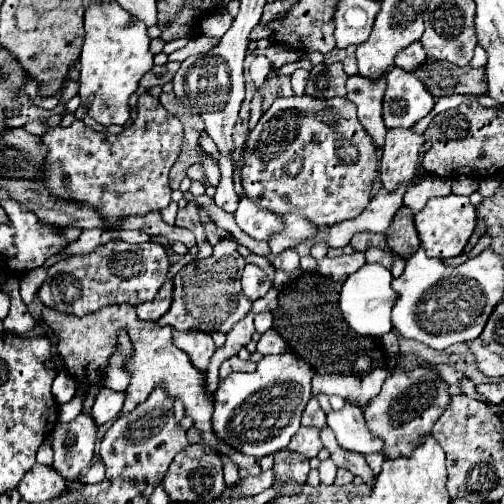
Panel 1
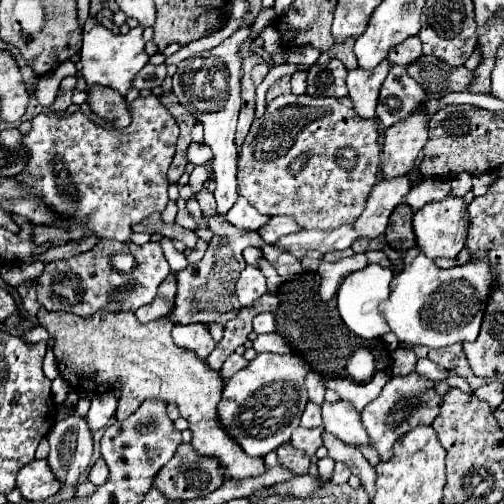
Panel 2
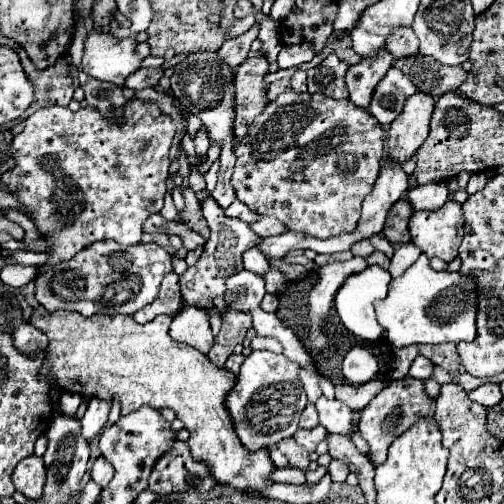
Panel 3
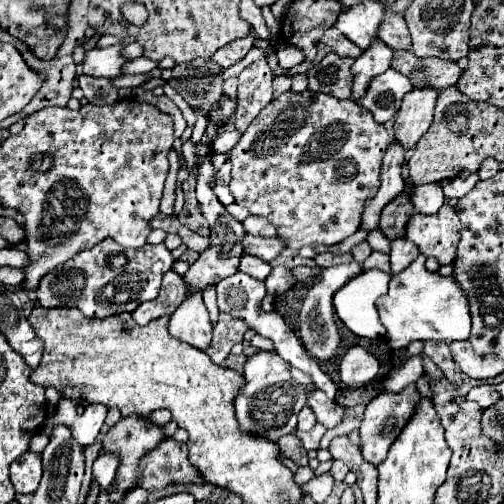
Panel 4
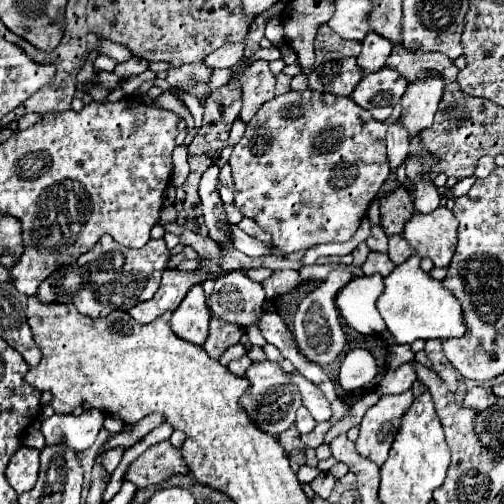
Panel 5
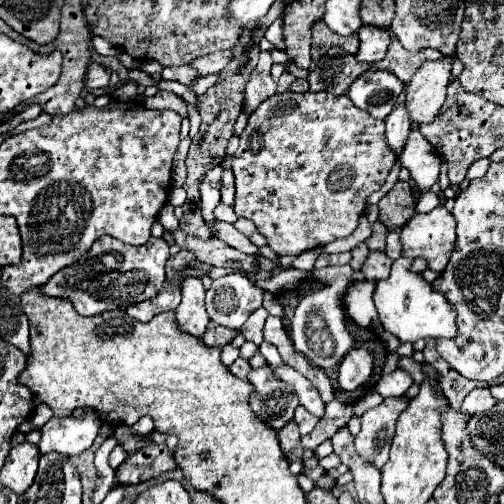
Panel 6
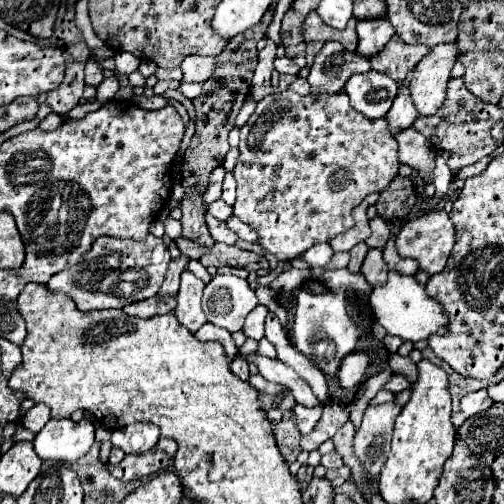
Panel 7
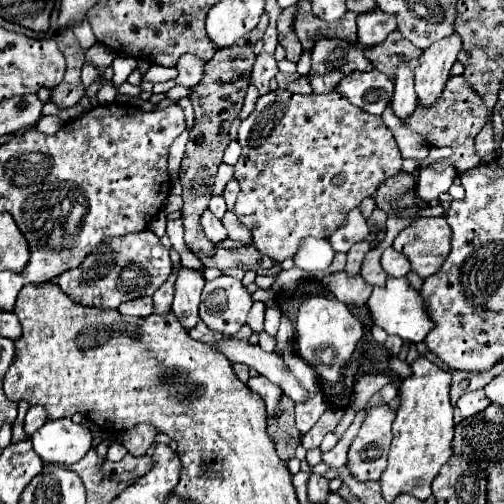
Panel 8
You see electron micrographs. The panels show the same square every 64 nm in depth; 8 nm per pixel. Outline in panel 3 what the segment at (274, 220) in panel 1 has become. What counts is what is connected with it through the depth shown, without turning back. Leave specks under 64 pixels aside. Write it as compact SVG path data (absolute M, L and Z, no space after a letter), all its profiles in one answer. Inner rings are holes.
M234 200L234 202L228 206L226 216L228 216L228 218L238 218L238 220L242 220L242 222L246 222L246 224L254 224L254 222L260 220L260 214L252 212L252 210L250 210L244 202L240 202L240 200Z

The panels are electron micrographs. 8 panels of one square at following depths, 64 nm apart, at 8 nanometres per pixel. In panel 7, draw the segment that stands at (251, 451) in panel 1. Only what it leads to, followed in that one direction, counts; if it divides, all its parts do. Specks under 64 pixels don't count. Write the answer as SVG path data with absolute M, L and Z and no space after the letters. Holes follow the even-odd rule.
M252 374L248 378L248 382L258 390L260 406L270 422L278 424L286 416L286 412L294 410L296 400L294 400L292 392L288 392L282 384L274 384L260 374Z

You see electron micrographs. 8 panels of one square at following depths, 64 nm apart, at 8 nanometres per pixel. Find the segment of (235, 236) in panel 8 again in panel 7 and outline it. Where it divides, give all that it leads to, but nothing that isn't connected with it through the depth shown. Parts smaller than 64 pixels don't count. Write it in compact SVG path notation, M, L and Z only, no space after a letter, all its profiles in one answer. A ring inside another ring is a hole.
M232 216L226 224L228 224L228 228L232 228L232 232L236 232L242 240L246 240L246 242L258 242L258 234L256 234L256 230L254 230L252 226L244 224L240 218Z

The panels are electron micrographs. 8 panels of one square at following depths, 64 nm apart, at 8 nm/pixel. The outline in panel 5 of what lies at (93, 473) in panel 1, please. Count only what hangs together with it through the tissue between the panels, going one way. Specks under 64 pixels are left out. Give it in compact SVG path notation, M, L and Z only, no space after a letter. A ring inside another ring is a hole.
M122 446L106 450L106 452L102 454L102 460L100 460L102 468L104 468L108 474L112 474L112 472L116 470L116 466L120 464L120 460L122 460L122 454L124 454L124 448L122 448Z

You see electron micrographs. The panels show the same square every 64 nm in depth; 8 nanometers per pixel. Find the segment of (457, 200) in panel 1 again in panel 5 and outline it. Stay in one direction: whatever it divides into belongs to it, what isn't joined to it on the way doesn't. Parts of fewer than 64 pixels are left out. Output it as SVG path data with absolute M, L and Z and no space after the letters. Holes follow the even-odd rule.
M440 206L432 214L414 214L404 226L404 238L422 258L432 258L436 268L450 264L456 250L458 220L446 208Z

